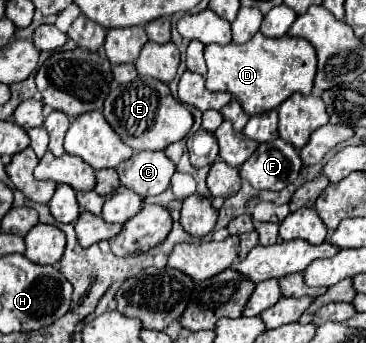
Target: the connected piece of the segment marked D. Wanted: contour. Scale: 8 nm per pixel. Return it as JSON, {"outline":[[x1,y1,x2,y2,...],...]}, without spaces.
{"outline":[[257,32,245,44,229,42,225,46,217,46,217,44,207,46,205,62,209,68,207,90,231,92,241,102,243,110,249,116,277,108,285,98,289,98,295,92,309,94,317,70,315,48,307,40,293,36,269,38,261,32]]}

